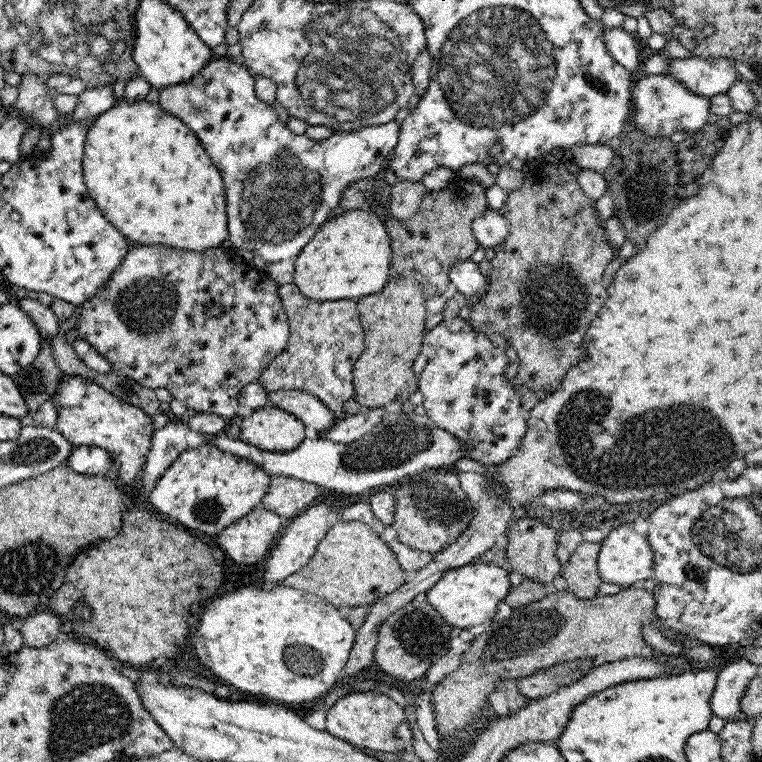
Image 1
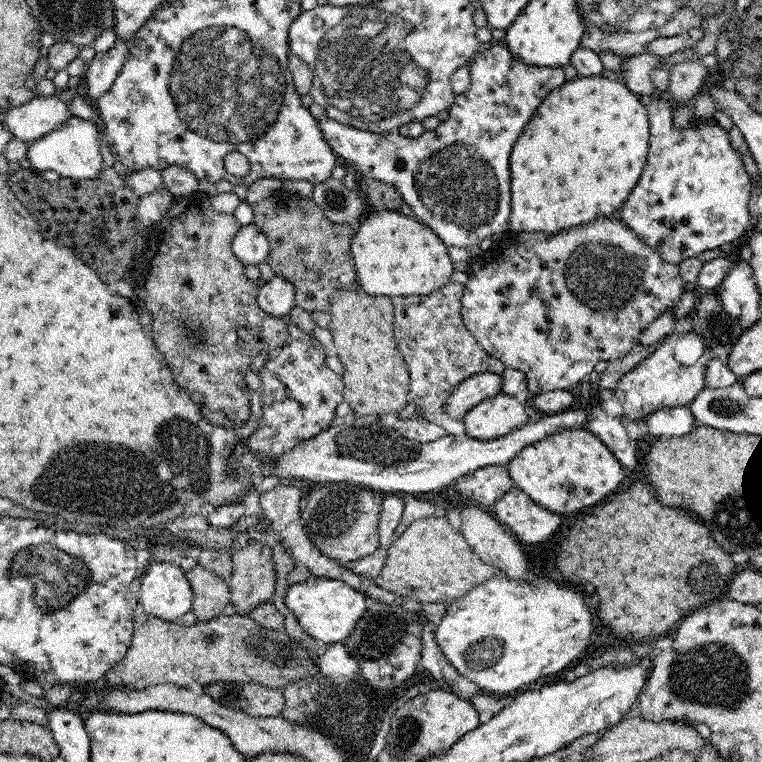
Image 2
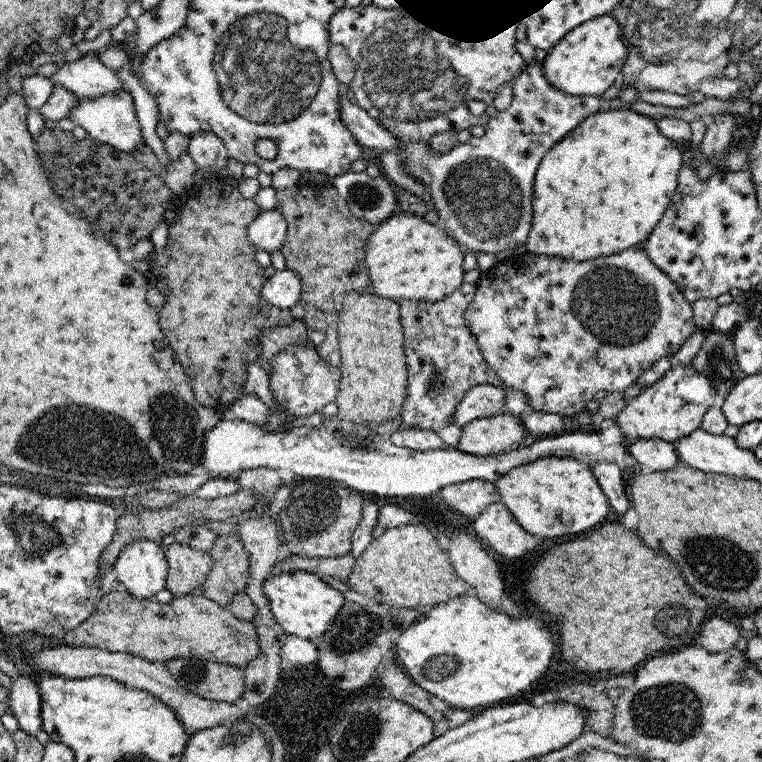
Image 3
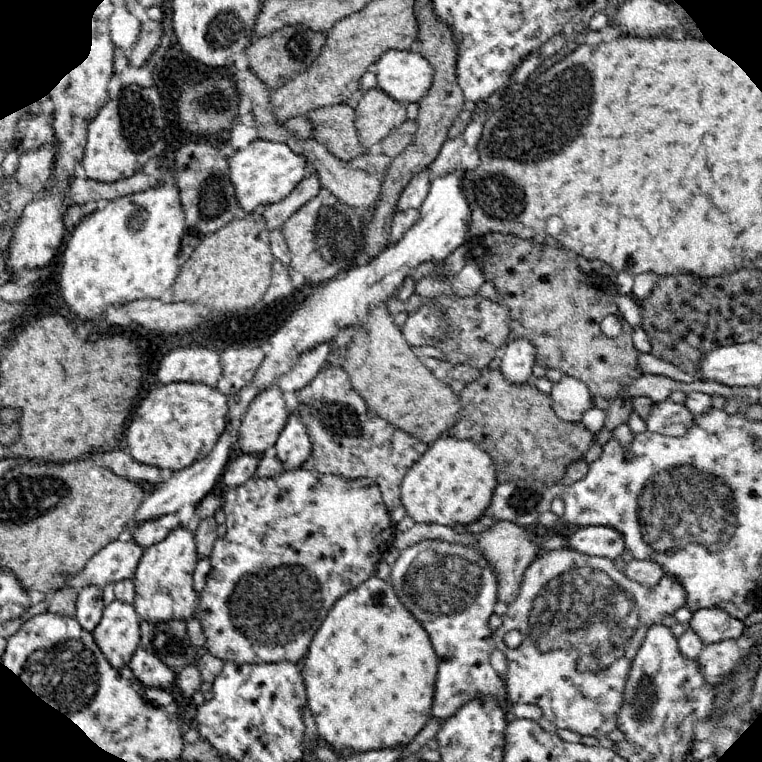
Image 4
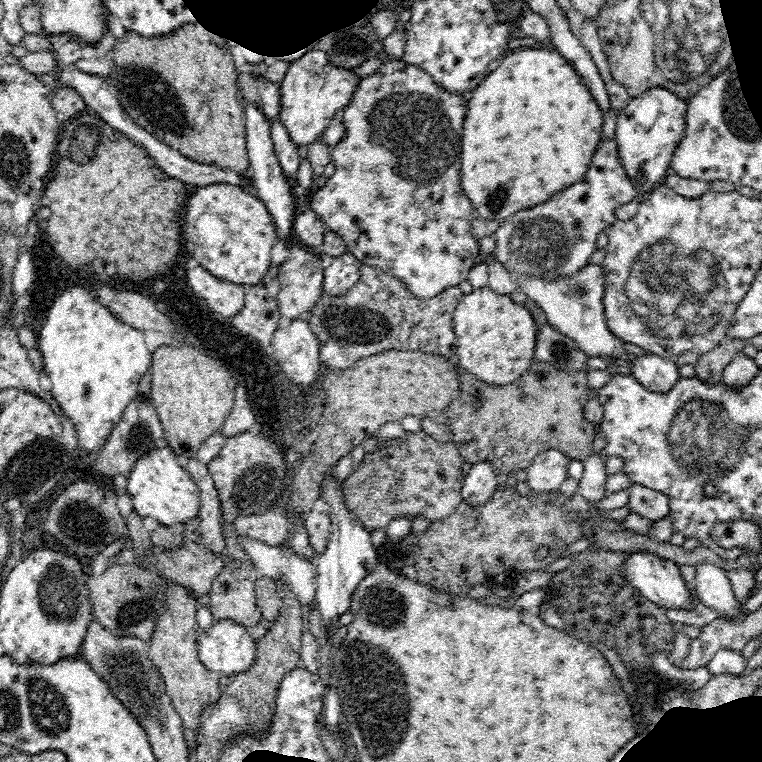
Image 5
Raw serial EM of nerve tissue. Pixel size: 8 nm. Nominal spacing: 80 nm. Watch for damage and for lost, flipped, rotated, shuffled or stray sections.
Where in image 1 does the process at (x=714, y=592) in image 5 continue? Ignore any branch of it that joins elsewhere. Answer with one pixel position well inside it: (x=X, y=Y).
(x=709, y=77)

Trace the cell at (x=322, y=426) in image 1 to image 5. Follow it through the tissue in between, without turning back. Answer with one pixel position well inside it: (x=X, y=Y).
(x=344, y=270)

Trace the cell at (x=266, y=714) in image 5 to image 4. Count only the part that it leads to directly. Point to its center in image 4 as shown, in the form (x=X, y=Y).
(x=440, y=107)

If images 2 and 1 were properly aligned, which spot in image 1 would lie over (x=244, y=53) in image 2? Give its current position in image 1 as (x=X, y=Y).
(x=474, y=38)

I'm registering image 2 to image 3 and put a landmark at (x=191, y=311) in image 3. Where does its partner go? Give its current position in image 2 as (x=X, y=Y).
(x=184, y=336)

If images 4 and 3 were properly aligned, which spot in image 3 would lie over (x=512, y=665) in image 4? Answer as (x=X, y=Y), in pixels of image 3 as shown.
(x=498, y=91)

